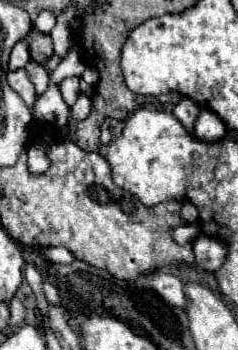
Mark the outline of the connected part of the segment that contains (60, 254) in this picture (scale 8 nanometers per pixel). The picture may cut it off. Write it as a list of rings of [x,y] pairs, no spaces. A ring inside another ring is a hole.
[[[50,247],[50,253],[46,253],[46,257],[50,259],[50,261],[54,261],[54,263],[72,263],[76,257],[68,251],[68,249],[64,249],[64,247]]]

